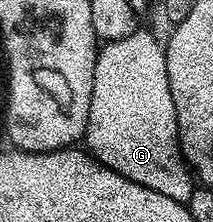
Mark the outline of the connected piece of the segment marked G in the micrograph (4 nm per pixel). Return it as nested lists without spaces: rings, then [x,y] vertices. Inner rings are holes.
[[[137,29],[121,41],[100,46],[93,73],[93,97],[89,105],[85,147],[109,169],[121,173],[137,185],[145,185],[145,189],[157,189],[157,193],[165,193],[165,197],[173,197],[173,201],[186,203],[195,192],[197,183],[179,142],[177,109],[169,89],[167,53],[164,44],[158,43],[149,32]]]

